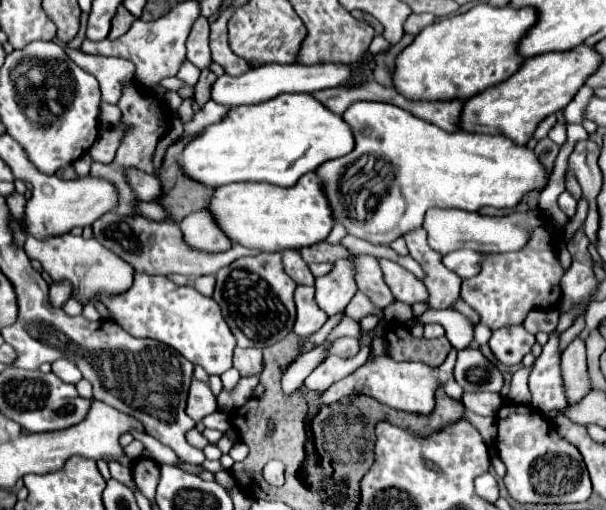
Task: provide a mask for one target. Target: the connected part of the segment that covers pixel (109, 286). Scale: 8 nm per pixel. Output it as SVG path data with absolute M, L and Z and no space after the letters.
M27 236L27 242L23 246L29 258L35 258L41 262L43 270L53 278L53 282L69 280L73 286L71 298L75 298L81 304L97 304L101 300L101 294L107 296L119 296L127 292L127 288L133 286L133 266L121 260L115 252L99 244L95 238L83 238L83 236L59 236L55 240L35 240Z

